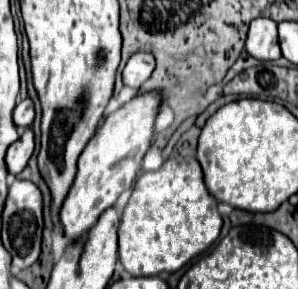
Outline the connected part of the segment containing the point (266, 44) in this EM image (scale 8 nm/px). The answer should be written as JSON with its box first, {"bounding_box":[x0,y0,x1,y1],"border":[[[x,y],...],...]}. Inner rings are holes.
{"bounding_box":[246,19,280,61],"border":[[[254,19],[250,23],[248,39],[246,39],[246,51],[260,61],[274,61],[280,59],[280,45],[278,45],[278,31],[276,23],[272,19]]]}

